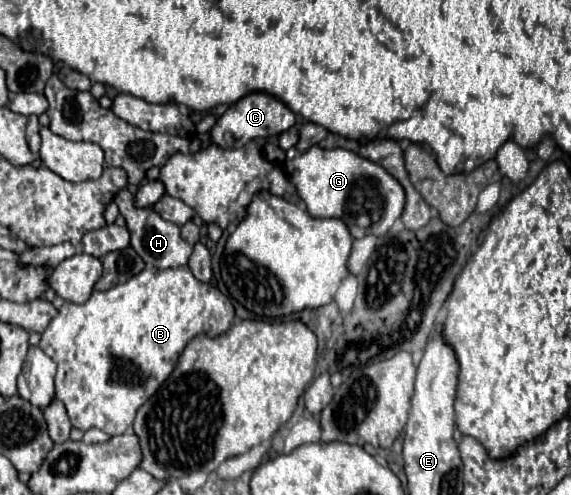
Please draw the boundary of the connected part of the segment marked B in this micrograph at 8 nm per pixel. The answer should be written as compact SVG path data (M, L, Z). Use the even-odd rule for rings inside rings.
M187 266L169 270L145 268L125 284L117 284L105 292L95 290L85 304L65 300L59 306L59 314L41 334L39 348L57 364L55 396L65 404L71 426L81 432L99 428L111 436L125 434L133 424L137 408L145 404L173 372L185 344L199 334L211 334L211 338L221 336L231 326L233 312L229 298L215 286L199 282Z

